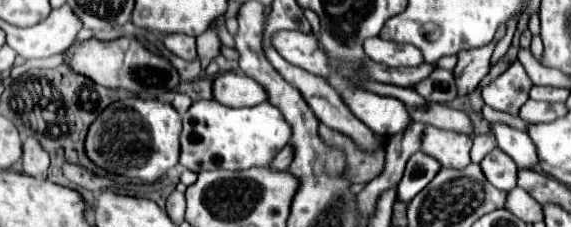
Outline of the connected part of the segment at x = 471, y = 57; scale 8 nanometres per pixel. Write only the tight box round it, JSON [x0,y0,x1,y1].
[453,25,505,95]

